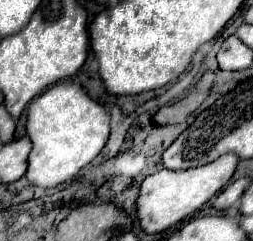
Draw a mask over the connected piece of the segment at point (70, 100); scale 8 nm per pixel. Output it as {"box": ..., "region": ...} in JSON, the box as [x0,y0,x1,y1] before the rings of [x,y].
{"box":[25,82,109,188],"region":[[[61,82],[31,100],[25,130],[33,144],[25,178],[31,186],[53,188],[71,180],[101,152],[109,136],[109,114],[101,104],[93,102],[81,86]]]}

